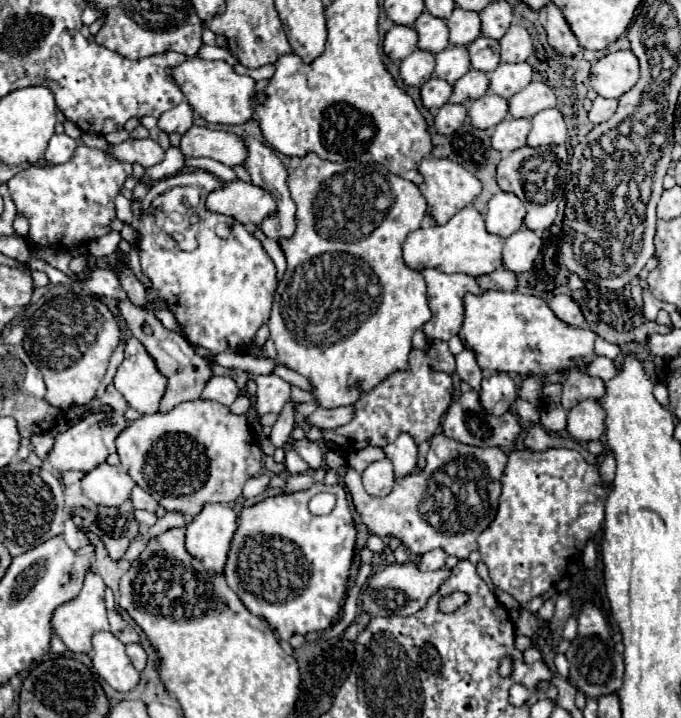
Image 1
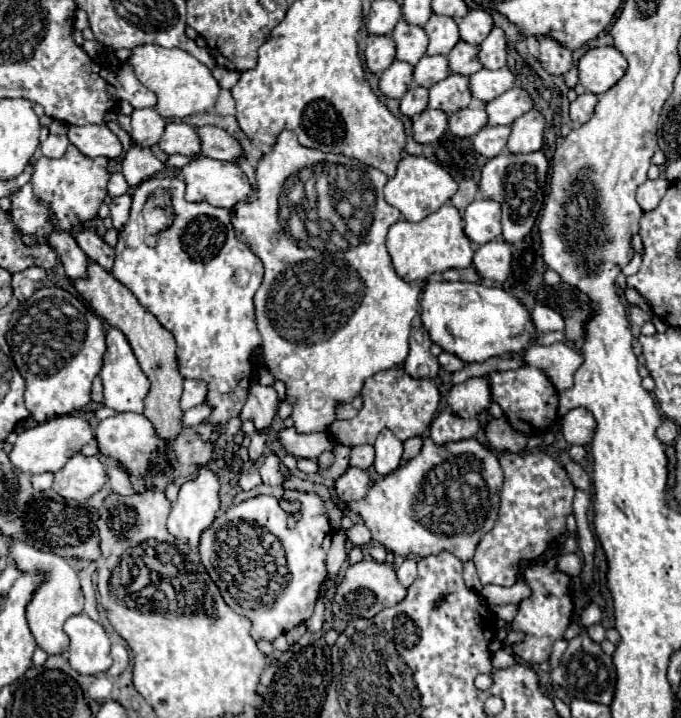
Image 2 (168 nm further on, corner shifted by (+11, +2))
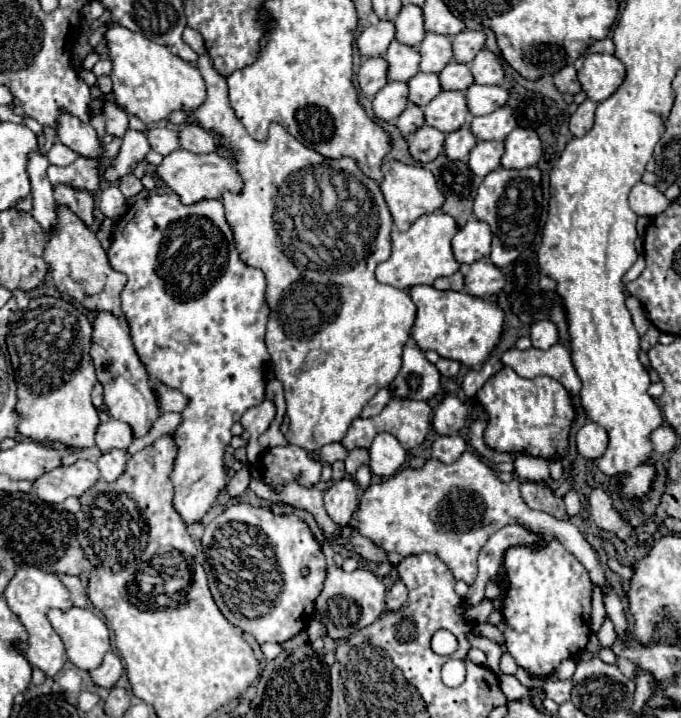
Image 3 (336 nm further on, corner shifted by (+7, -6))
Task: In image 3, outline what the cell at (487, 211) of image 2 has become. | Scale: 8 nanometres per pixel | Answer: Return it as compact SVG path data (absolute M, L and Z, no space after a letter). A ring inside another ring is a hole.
M471 217L467 225L461 227L451 241L455 259L459 263L475 263L487 257L491 251L491 239L493 239L493 233L489 223Z

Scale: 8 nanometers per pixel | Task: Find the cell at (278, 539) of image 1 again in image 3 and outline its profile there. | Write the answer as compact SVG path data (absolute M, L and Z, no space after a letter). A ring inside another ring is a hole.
M237 503L227 507L217 515L203 533L203 555L205 571L209 579L209 589L219 611L241 631L253 635L259 645L263 643L285 643L301 633L315 613L315 599L323 589L327 575L325 555L321 543L313 537L309 525L301 521L295 513L275 515L265 507L251 507L247 503ZM307 569L307 575L301 571Z

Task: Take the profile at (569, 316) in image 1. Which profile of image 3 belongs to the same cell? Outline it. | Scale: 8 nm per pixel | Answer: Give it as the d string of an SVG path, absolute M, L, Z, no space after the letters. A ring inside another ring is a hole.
M537 321L531 325L531 341L537 349L549 349L559 339L557 325L553 321Z

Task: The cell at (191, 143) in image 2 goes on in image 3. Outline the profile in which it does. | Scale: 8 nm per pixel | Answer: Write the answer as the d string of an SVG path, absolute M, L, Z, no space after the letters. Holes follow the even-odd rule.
M155 125L151 129L147 129L147 137L151 143L151 149L161 153L163 157L181 149L179 145L179 133L175 129L169 129L165 125Z

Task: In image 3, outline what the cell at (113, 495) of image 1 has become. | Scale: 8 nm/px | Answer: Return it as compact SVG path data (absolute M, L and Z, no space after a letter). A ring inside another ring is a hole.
M79 459L69 467L45 473L37 479L37 495L47 503L63 503L67 497L81 497L101 479L99 469L89 459Z

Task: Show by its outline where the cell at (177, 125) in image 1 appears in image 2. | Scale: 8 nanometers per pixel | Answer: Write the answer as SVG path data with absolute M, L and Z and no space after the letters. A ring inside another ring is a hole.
M135 109L131 113L131 141L141 147L151 147L159 141L161 131L165 129L165 119L159 117L153 109Z

